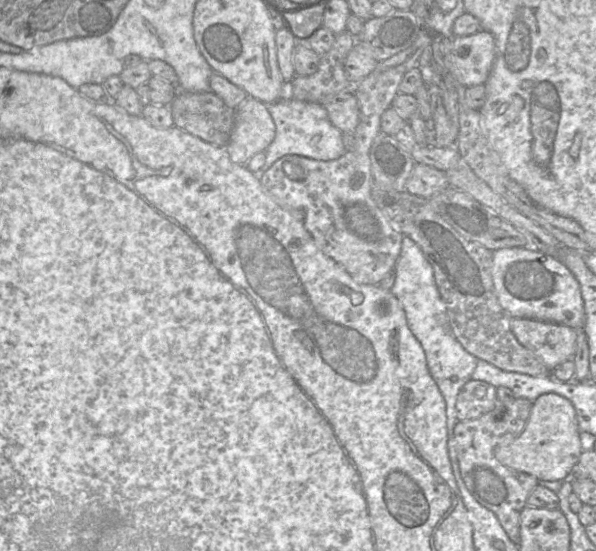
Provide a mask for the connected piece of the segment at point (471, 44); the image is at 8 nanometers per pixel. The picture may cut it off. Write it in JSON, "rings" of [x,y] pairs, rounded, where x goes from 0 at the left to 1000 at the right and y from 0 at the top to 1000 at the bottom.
{"rings":[[[807,54],[787,65],[755,69],[748,118],[768,149],[780,158],[810,154],[832,102],[826,62]]]}

